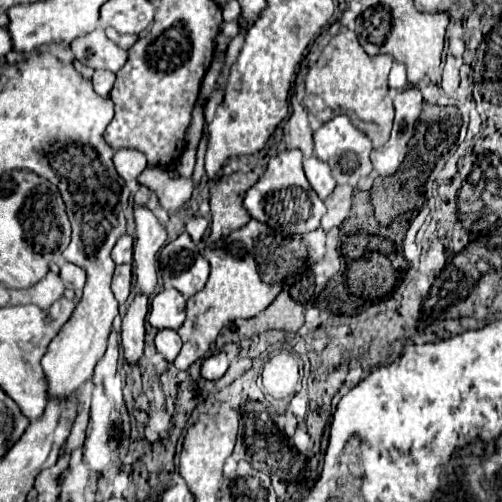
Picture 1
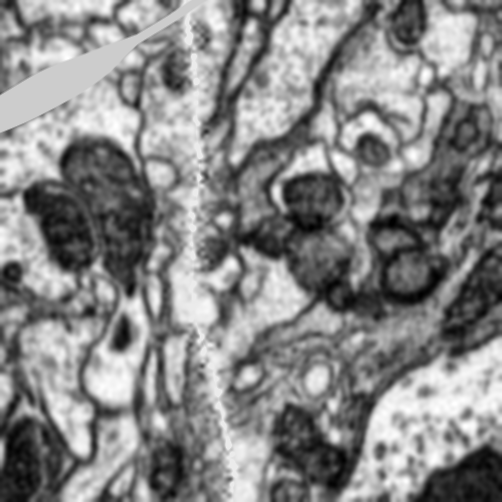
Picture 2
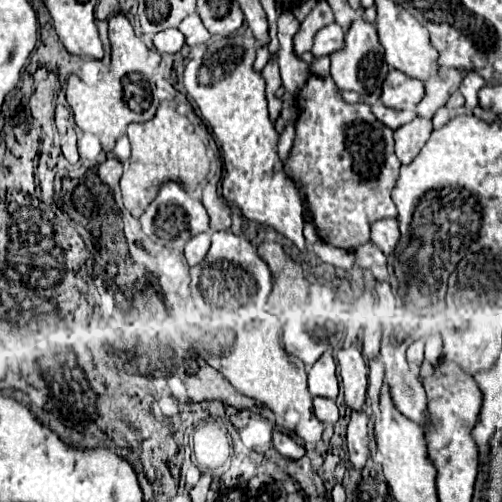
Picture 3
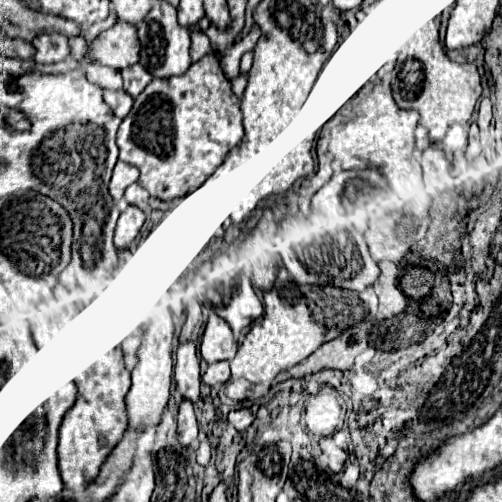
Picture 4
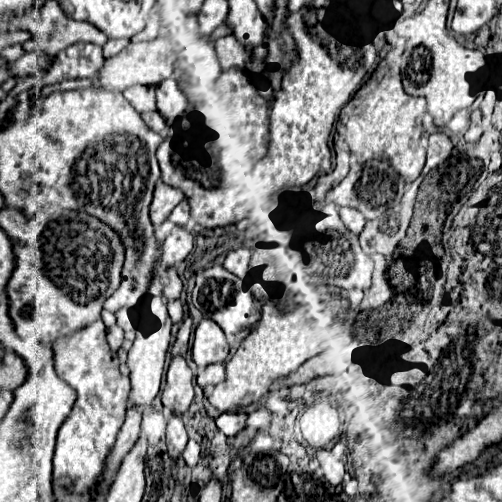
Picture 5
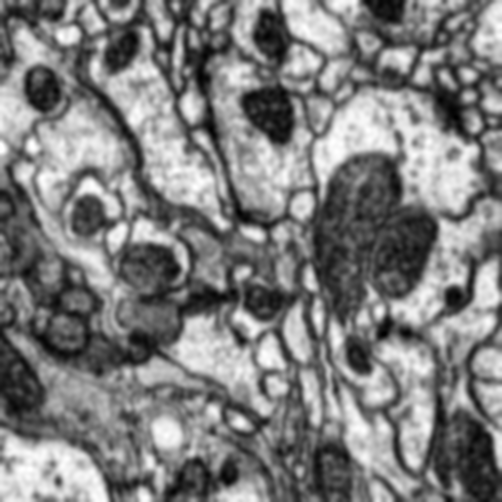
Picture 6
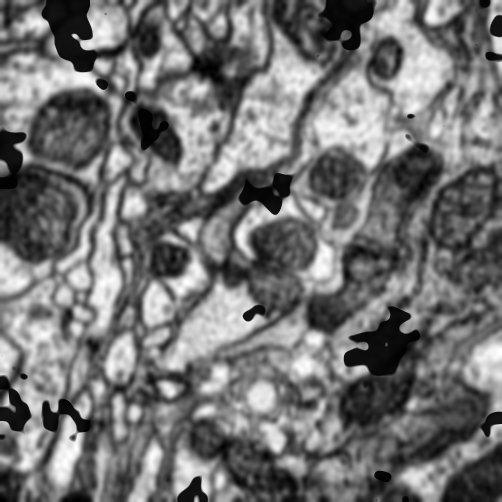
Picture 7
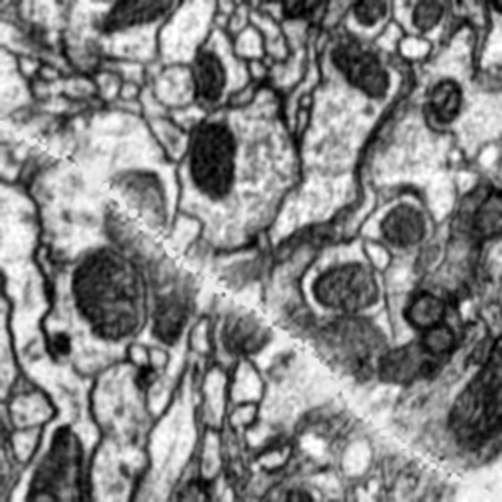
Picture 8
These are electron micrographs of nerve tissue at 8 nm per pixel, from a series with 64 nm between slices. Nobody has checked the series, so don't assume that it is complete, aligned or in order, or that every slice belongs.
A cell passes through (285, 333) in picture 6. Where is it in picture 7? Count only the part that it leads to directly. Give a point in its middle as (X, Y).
(120, 361)

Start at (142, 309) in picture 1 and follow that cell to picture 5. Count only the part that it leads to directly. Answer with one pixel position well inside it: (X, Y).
(176, 435)

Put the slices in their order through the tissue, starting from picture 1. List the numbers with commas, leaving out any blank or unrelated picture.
1, 2, 6, 3, 8, 4, 5, 7

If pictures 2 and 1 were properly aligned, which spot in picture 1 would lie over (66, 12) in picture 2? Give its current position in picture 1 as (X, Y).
(55, 23)

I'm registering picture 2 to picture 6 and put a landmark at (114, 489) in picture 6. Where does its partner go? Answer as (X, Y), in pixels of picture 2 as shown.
(367, 423)

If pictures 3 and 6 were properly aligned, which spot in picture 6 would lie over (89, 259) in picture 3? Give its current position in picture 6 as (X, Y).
(12, 261)

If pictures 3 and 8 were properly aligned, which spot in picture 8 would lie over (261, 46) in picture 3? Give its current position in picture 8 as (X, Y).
(322, 47)

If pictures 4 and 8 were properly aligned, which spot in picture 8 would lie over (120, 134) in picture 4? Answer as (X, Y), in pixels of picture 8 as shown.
(179, 180)

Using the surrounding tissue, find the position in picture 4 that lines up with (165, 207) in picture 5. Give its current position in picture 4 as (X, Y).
(122, 183)

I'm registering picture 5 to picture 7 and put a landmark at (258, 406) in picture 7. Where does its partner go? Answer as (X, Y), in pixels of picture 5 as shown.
(314, 435)

